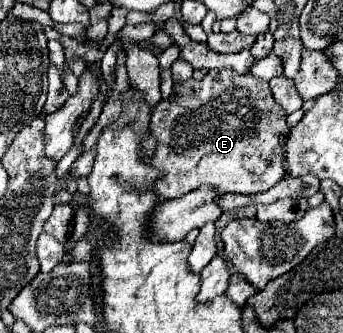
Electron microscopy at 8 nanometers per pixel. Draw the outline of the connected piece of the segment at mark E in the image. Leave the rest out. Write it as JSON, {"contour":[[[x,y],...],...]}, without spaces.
{"contour":[[[224,68],[210,70],[202,80],[190,78],[188,82],[176,82],[172,94],[154,106],[150,130],[158,140],[150,164],[164,174],[162,180],[156,184],[156,192],[162,200],[180,198],[200,186],[214,186],[220,190],[220,194],[236,192],[252,196],[270,190],[270,186],[286,178],[286,170],[282,164],[286,156],[286,146],[282,148],[282,138],[288,136],[286,110],[272,98],[268,82],[252,74],[240,76]]]}

